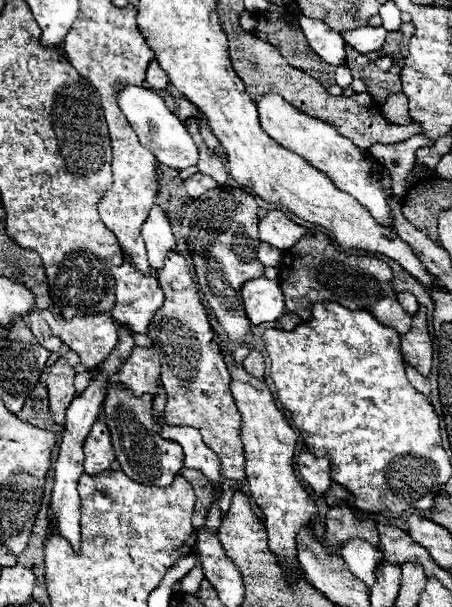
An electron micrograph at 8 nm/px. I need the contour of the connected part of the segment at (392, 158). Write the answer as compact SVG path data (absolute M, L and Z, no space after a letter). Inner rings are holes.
M426 134L412 136L408 140L396 142L396 144L374 144L370 146L370 154L384 164L390 170L392 176L392 190L394 194L404 194L406 192L406 174L412 170L412 156L420 146L432 146L436 140L428 138Z

